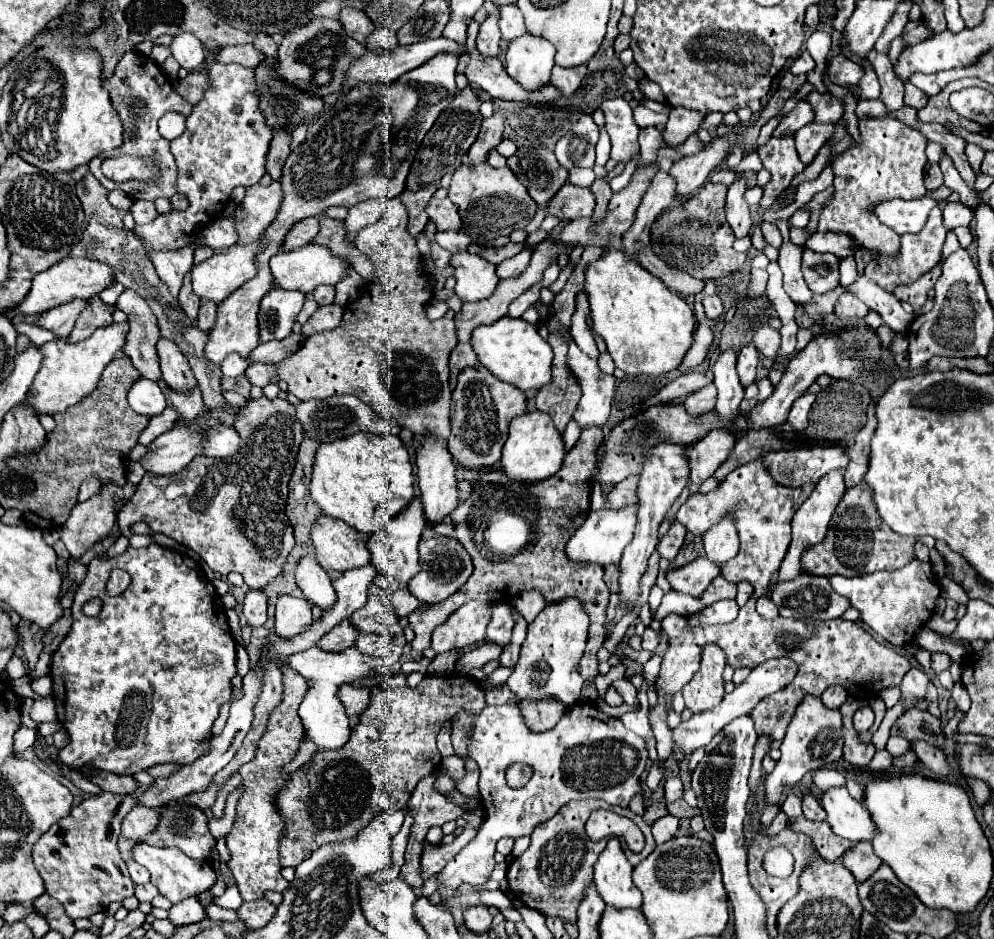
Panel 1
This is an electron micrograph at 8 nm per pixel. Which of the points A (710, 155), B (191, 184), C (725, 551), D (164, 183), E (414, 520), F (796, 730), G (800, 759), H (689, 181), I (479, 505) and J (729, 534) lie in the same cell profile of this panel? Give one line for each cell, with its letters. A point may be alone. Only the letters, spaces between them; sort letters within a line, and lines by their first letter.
A H
B
C J
D
E
F G
I

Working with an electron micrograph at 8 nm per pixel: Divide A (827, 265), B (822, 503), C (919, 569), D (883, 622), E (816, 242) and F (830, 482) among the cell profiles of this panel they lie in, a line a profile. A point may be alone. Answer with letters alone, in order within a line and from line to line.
A
B F
C D
E

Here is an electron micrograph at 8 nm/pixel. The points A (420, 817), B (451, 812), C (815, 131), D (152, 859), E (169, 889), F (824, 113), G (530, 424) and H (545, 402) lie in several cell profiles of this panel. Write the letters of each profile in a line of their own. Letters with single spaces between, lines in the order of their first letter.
A B
C
D E
F
G
H

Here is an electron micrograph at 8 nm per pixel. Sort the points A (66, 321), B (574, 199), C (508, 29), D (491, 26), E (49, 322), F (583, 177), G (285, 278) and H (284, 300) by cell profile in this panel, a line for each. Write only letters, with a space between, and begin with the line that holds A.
A E
B
C
D
F
G
H

